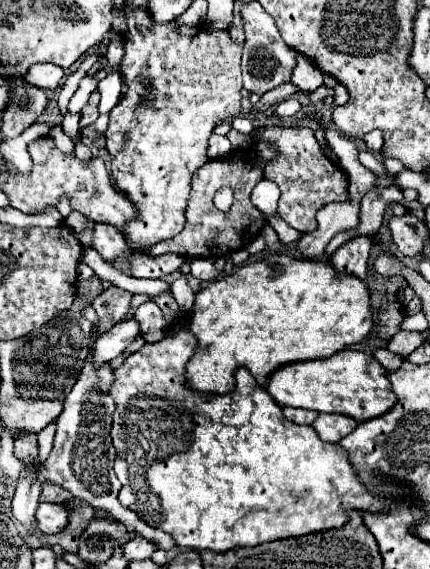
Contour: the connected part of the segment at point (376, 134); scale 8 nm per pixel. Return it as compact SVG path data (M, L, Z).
M372 130L364 136L364 142L370 150L380 150L382 144L384 144L384 136L382 136L382 130Z

